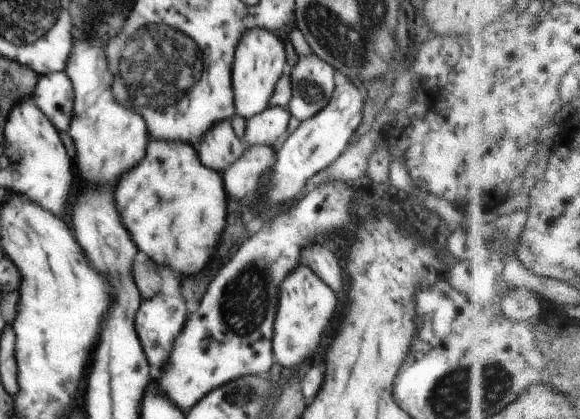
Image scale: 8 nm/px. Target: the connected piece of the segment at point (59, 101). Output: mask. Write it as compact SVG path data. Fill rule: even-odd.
M64 71L40 75L31 99L59 133L69 129L73 117L74 90Z

